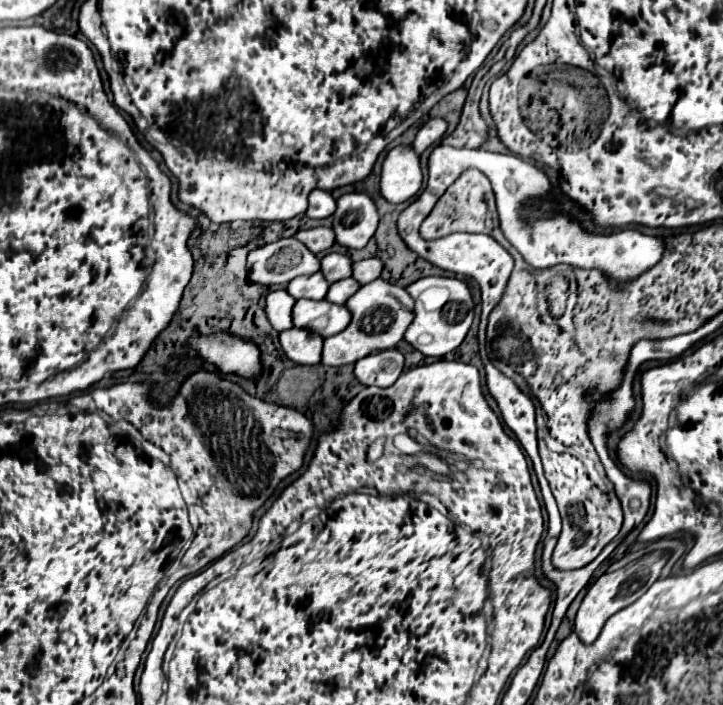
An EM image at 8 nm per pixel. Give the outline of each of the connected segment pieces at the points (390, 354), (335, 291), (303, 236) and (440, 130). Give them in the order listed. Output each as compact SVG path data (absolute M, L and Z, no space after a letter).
M386 350L358 360L354 366L354 376L364 386L388 388L398 380L402 368L404 368L404 356L396 350Z
M354 278L338 280L338 282L330 284L328 294L326 294L326 300L334 302L334 304L344 304L344 302L346 302L358 288L360 288L360 284L358 284Z
M310 228L310 230L298 230L296 238L308 246L310 252L318 254L328 250L334 244L334 230L332 228Z
M430 118L416 134L414 142L412 142L412 148L422 154L428 146L432 146L434 142L438 142L446 132L446 122L442 118Z

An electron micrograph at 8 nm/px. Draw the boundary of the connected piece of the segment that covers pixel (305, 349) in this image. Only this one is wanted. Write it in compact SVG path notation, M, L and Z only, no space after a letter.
M290 328L280 334L280 346L284 354L296 364L320 364L322 338L310 330Z

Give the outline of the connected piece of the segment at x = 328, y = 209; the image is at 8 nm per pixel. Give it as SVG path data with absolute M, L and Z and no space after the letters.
M312 190L310 192L310 206L306 210L306 216L310 218L328 218L336 210L336 200L326 190Z

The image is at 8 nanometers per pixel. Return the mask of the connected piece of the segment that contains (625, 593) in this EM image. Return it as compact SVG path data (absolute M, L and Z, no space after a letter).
M652 552L652 554L646 554L634 562L630 562L628 566L612 572L612 574L602 574L594 584L592 588L588 590L588 594L584 596L582 604L580 604L580 610L576 614L576 620L574 620L574 632L578 634L578 638L582 640L582 644L592 644L598 634L602 632L602 626L606 624L606 620L616 614L618 610L630 606L632 602L636 602L642 594L646 594L646 590L652 586L652 580L656 582L658 576L660 576L660 570L664 568L666 564L666 558L668 554L666 552Z

